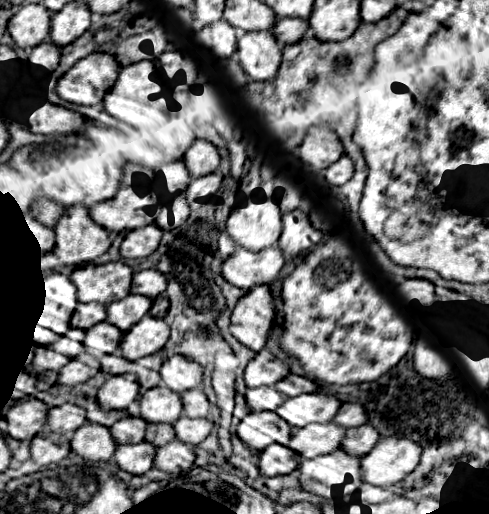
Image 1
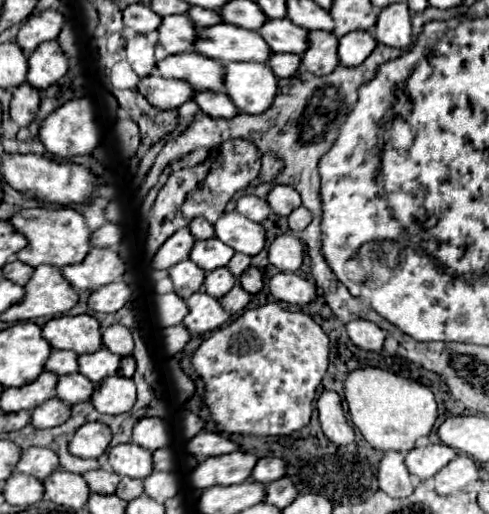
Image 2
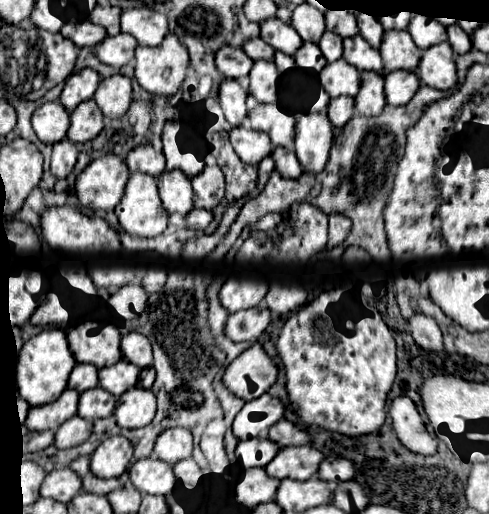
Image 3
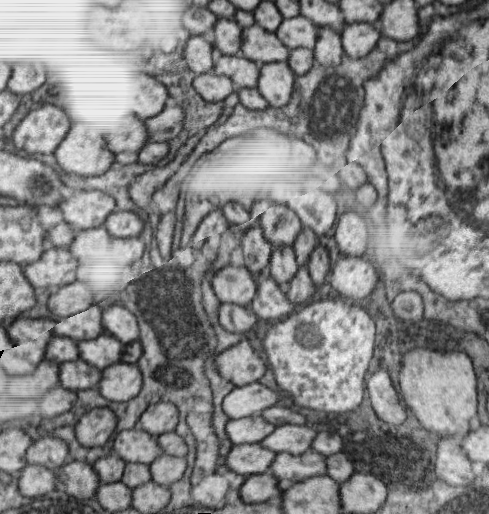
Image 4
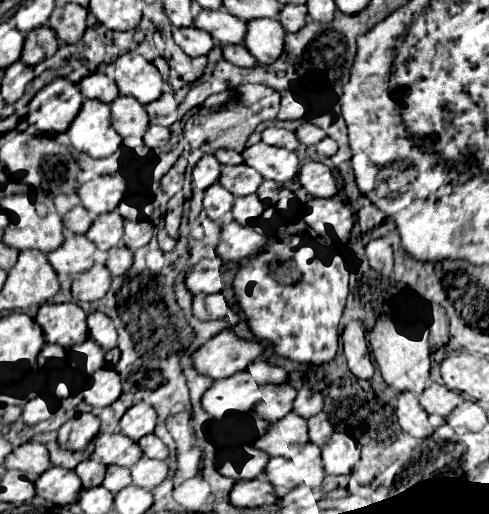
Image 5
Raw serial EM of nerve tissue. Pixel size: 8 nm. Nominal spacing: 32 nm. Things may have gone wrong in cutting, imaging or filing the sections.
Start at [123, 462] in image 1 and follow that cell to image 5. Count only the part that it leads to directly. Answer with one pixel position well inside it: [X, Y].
[97, 502]

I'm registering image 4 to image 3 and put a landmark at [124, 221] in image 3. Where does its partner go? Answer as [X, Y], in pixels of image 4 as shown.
[61, 162]

